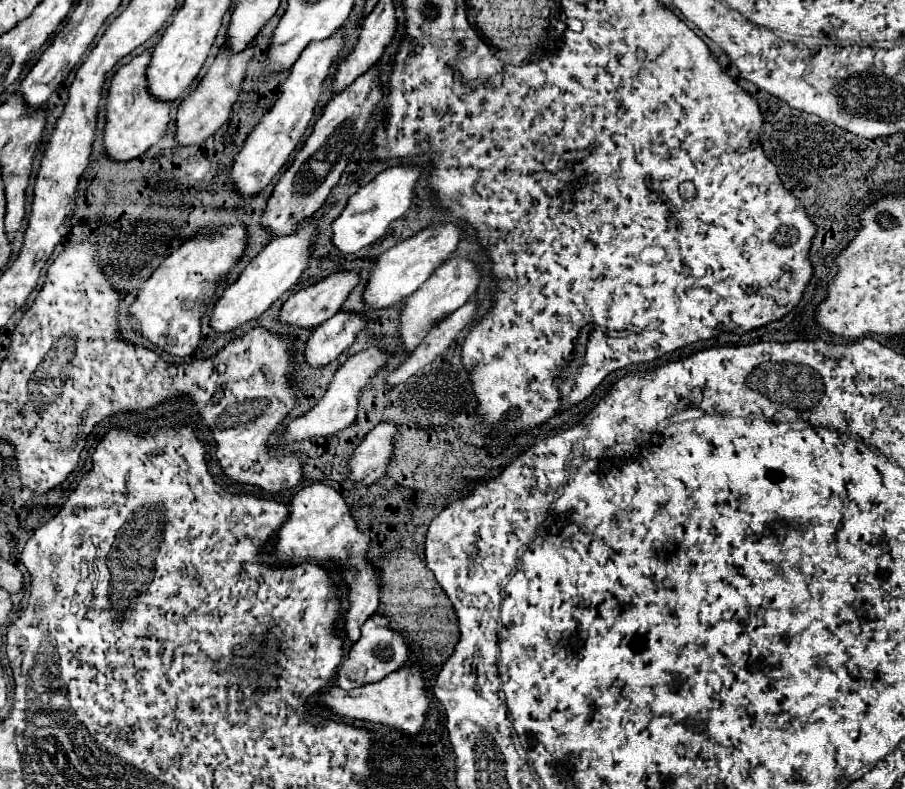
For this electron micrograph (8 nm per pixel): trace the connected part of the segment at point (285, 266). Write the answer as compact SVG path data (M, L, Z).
M314 218L304 220L298 226L298 232L294 236L274 238L256 258L250 260L250 264L244 268L240 278L222 292L222 296L218 298L218 302L212 308L210 328L216 334L232 332L232 330L240 328L242 324L260 318L286 290L290 290L296 284L300 274L308 266L308 256L312 250L310 246L314 242L314 232L316 232L314 224L316 224Z

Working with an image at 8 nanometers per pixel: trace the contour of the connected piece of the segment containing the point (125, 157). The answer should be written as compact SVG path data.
M150 50L132 58L128 64L120 66L112 76L106 96L106 126L104 126L104 152L112 162L128 162L142 156L152 144L166 136L170 126L172 104L162 104L146 92L146 62L150 60Z

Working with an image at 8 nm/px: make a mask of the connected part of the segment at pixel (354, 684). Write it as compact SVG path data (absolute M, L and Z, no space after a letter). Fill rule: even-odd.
M374 614L364 622L360 640L350 648L348 658L344 658L342 664L338 666L336 686L342 690L350 690L350 688L358 688L370 682L378 682L390 672L402 668L406 660L408 660L408 648L406 648L404 638L388 626L388 620L384 616Z

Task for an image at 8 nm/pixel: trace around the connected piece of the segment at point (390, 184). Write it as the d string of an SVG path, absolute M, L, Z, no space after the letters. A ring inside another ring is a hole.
M416 166L388 168L382 174L378 174L372 182L368 182L364 188L360 188L354 196L350 196L342 214L332 222L332 244L342 254L354 254L374 244L388 230L388 224L400 218L410 208L414 184L420 178L420 172L422 168Z

